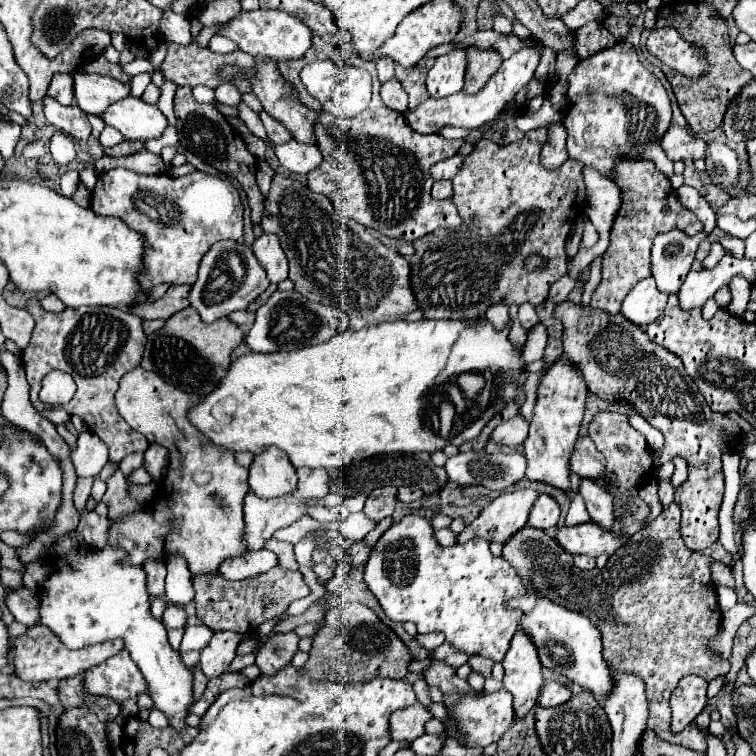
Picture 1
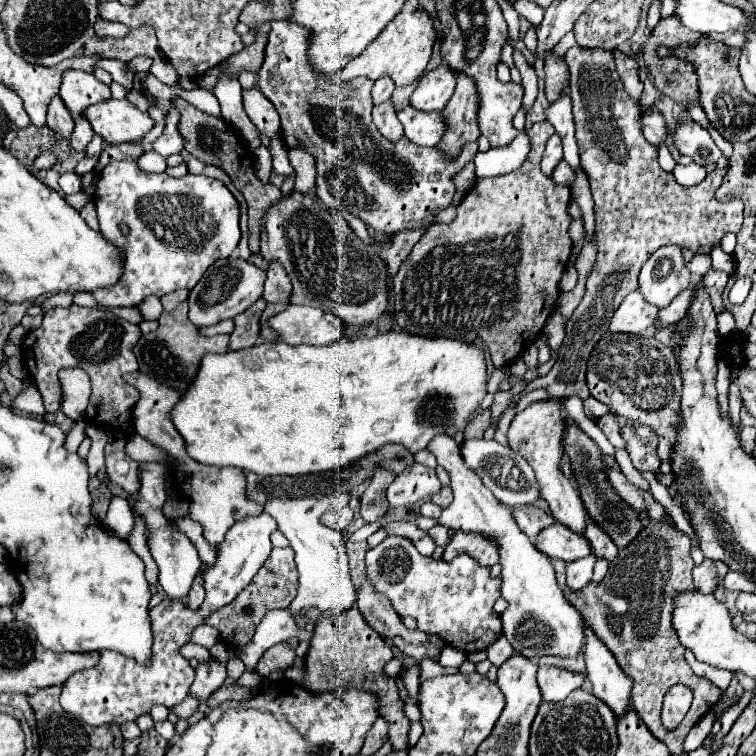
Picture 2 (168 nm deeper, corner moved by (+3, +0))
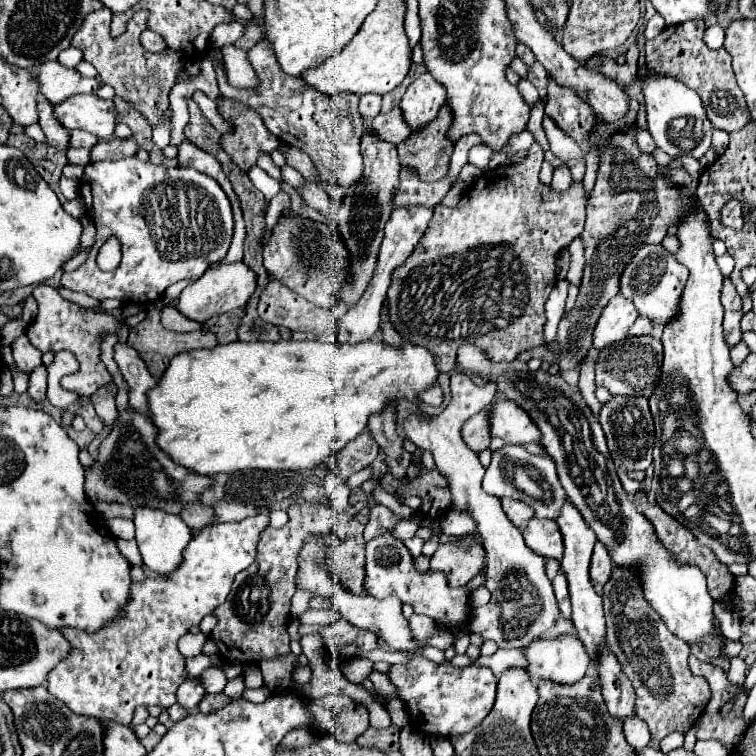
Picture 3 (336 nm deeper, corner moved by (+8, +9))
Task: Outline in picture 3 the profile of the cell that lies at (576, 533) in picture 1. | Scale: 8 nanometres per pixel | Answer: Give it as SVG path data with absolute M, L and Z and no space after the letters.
M530 519L526 529L522 529L526 545L542 555L542 557L552 557L552 559L562 559L564 553L564 543L562 543L562 533L556 525L556 521L550 519Z

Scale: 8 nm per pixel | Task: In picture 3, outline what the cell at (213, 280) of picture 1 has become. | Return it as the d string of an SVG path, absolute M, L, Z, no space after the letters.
M222 263L218 269L208 269L200 279L190 283L178 301L178 311L192 321L208 321L214 315L244 307L256 289L256 275L244 263Z

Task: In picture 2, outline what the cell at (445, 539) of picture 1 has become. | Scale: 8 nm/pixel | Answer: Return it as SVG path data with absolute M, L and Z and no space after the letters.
M423 536L421 540L415 542L415 548L417 548L423 556L431 556L433 550L435 550L435 546L437 546L437 544L435 544L435 540L433 540L431 536Z

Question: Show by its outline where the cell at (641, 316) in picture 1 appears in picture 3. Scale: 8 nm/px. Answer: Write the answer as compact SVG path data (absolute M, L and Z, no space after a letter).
M616 295L612 301L608 301L608 305L604 307L594 327L592 347L596 351L602 351L604 347L610 347L612 343L622 341L636 319L638 319L638 311L632 305L632 301Z

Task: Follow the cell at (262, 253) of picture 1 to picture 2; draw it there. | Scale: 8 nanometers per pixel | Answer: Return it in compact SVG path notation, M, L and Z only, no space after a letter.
M277 260L269 262L263 298L267 302L279 302L279 300L285 300L289 296L291 296L291 282L289 282L285 270L281 268L281 264L277 264Z

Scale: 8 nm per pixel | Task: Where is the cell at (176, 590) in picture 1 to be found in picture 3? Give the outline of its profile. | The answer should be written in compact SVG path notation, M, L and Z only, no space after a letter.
M140 507L140 509L136 509L134 525L136 525L136 541L138 541L140 555L144 559L144 565L148 565L158 575L166 575L166 573L174 571L182 561L182 551L186 549L186 545L192 539L192 531L182 521L182 517L170 515L164 511L156 511L150 507Z

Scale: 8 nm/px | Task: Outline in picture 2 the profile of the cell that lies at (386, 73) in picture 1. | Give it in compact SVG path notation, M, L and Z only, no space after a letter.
M383 76L381 80L377 80L375 86L373 86L373 92L371 92L371 96L373 96L373 104L381 104L381 102L389 100L391 94L393 94L393 90L395 90L393 80L389 80L387 76Z

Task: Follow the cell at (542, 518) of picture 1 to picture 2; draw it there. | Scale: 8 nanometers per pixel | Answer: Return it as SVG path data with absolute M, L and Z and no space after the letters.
M533 504L521 506L521 508L513 510L513 516L515 516L515 522L519 524L519 528L521 528L531 540L535 540L537 534L539 534L543 528L547 528L549 524L555 522L551 514L547 514L545 510L537 508L537 506L533 506Z

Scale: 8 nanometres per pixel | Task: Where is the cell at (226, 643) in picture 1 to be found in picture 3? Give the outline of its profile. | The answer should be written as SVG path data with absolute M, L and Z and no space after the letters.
M186 679L176 691L178 705L184 709L194 709L202 697L204 697L204 687L198 683L198 679Z

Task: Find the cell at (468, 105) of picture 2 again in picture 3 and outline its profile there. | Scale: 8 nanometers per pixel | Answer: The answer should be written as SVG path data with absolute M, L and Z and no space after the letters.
M444 105L434 119L424 129L418 129L408 139L398 145L398 159L402 167L412 167L420 175L420 179L432 183L440 181L450 163L452 143L446 139L446 131L452 123L452 113L448 105Z

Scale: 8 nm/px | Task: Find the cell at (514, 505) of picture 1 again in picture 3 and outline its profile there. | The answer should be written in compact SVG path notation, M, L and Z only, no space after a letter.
M462 537L458 545L440 545L430 559L430 571L444 573L450 587L464 587L482 567L484 549L472 537Z

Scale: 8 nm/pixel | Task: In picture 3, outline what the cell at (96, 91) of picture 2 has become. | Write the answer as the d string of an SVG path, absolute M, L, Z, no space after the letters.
M48 61L38 67L38 85L40 93L52 105L62 103L70 95L96 93L96 89L100 87L96 79L82 77L76 69L66 69L58 61Z

